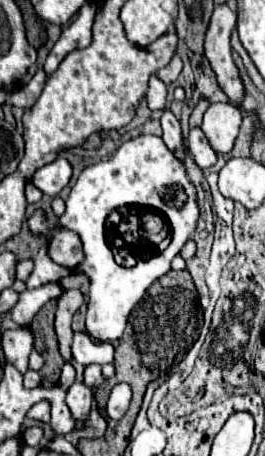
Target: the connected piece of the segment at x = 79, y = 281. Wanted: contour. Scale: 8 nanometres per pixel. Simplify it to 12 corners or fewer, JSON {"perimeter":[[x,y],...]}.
{"perimeter":[[83,274],[67,276],[59,282],[63,288],[77,288],[87,298],[89,280]]}

